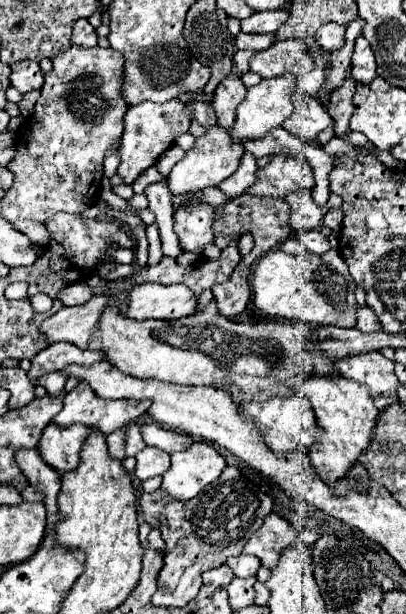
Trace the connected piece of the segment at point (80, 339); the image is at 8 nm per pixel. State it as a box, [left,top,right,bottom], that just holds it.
[42,297,120,349]

